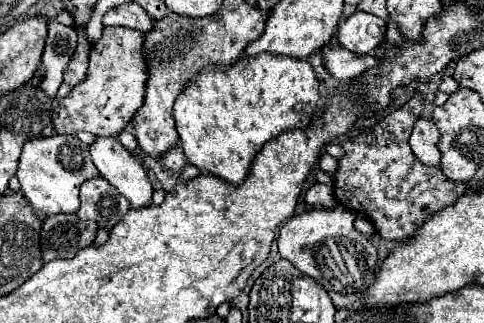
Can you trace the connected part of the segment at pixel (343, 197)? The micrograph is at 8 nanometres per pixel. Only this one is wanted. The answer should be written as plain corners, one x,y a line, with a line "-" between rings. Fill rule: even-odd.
415,94
407,104
403,104
393,114
385,116
381,122
371,126
367,132
361,132
355,140
341,142
345,156
339,160
339,168
333,176
335,198
347,210
353,210
357,214
367,214
377,234
385,240
401,242
403,238
411,238
429,216
453,204
467,188
465,184
447,180
447,176
443,176
439,166
425,166
425,164
419,164
419,160
415,160
415,154
411,152
411,146
409,146
409,136
411,136
411,128
415,120
421,116
421,110
423,110
423,96

